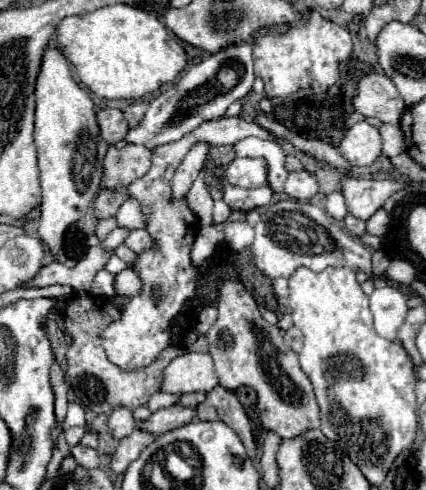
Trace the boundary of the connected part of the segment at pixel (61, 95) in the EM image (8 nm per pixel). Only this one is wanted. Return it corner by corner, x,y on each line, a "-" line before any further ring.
56,48
46,50
42,70
36,82
36,130
34,140
38,148
38,168
42,186
40,204
40,240
58,254
64,232
80,220
90,202
100,192
102,160
108,144
100,138
100,128
90,96
72,80
70,66
64,54

